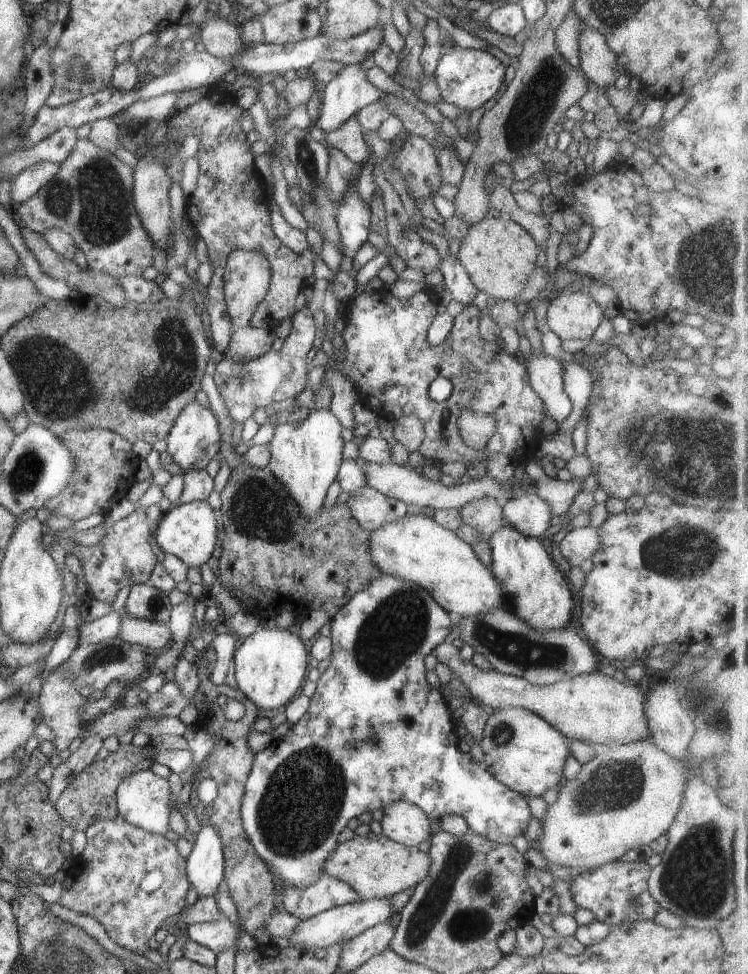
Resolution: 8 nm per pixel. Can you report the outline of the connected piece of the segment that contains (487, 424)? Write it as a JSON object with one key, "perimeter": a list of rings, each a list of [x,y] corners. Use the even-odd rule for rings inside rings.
{"perimeter":[[[465,408],[459,414],[457,425],[464,444],[479,451],[492,440],[497,420],[494,415],[477,413],[471,408]]]}

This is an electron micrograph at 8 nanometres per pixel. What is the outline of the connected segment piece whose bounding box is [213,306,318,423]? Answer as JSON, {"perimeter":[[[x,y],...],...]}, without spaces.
{"perimeter":[[[304,306],[293,314],[291,333],[279,352],[270,350],[248,362],[223,358],[217,364],[213,379],[234,422],[244,423],[252,417],[255,410],[266,408],[272,403],[288,404],[290,398],[296,398],[306,386],[310,386],[308,373],[311,367],[306,354],[312,348],[314,338],[318,336],[312,313],[313,308]]]}

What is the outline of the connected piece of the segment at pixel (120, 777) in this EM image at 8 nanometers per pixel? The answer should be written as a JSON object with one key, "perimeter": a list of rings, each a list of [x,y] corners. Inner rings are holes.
{"perimeter":[[[131,742],[127,745],[120,744],[115,751],[109,752],[104,760],[91,762],[70,781],[58,800],[53,802],[58,814],[63,818],[64,825],[70,825],[74,831],[85,832],[96,821],[114,818],[117,815],[118,785],[132,773],[149,770],[153,763],[147,746],[137,747]]]}

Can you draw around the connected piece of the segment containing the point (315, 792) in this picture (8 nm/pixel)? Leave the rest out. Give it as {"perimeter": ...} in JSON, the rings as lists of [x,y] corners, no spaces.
{"perimeter":[[[380,574],[367,587],[357,592],[348,604],[345,604],[333,617],[331,617],[332,654],[330,666],[322,672],[317,680],[317,689],[311,697],[310,706],[306,714],[293,724],[286,737],[280,741],[273,740],[270,747],[255,755],[252,770],[245,782],[244,796],[241,800],[241,819],[246,836],[256,854],[267,864],[273,878],[279,876],[283,886],[296,889],[309,887],[323,874],[323,864],[330,858],[333,850],[339,845],[339,834],[346,828],[351,818],[356,818],[364,812],[372,812],[383,808],[396,801],[406,801],[419,806],[429,817],[429,820],[443,819],[446,815],[461,816],[474,832],[486,836],[487,839],[497,843],[511,844],[516,836],[523,835],[527,829],[531,812],[528,803],[515,790],[503,785],[490,774],[484,765],[471,760],[469,751],[460,749],[460,742],[456,734],[456,722],[452,716],[446,700],[439,689],[432,687],[426,681],[426,668],[424,658],[439,644],[444,643],[446,636],[452,629],[455,617],[447,613],[433,596],[417,584],[403,581],[402,579]]]}

